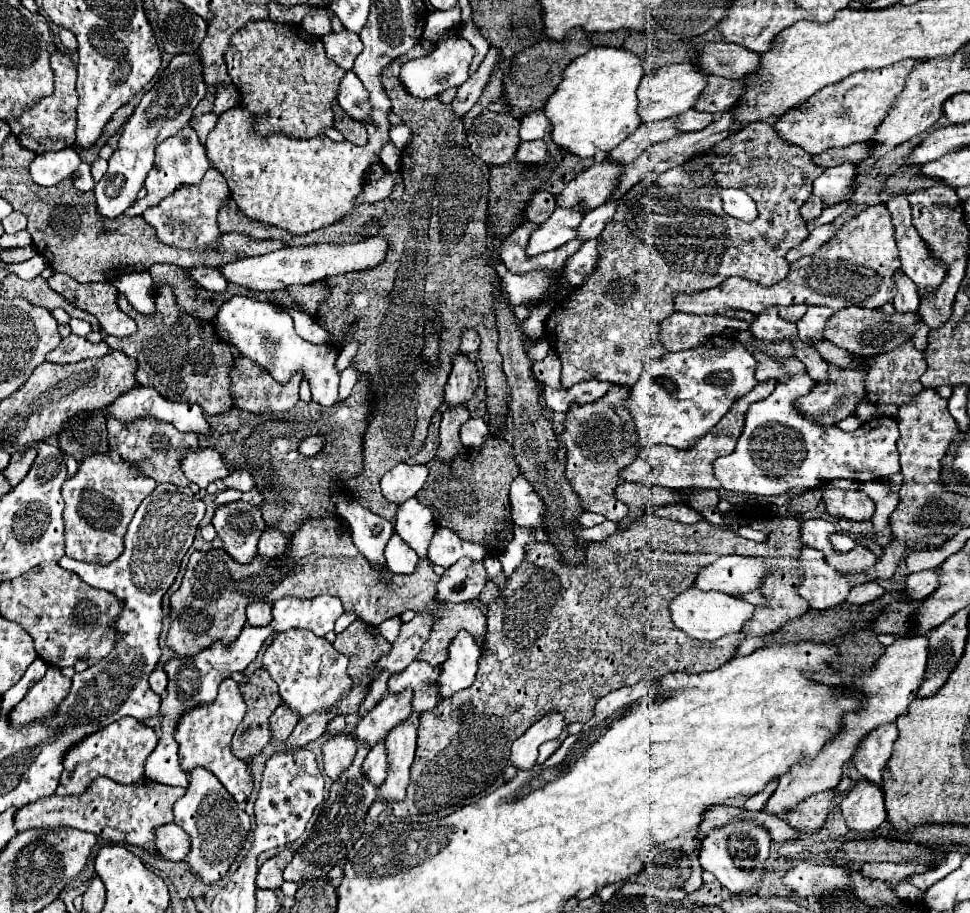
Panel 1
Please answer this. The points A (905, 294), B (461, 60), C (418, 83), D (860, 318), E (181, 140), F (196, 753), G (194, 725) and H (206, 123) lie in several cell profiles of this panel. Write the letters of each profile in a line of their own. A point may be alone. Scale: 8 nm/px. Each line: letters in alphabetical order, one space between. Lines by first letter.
A
B C
D
E
F G
H

